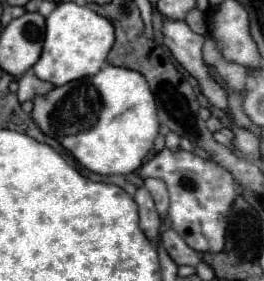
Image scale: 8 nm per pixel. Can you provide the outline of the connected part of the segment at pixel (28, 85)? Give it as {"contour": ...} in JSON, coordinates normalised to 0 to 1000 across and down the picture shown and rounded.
{"contour":[[[117,253],[80,267],[64,281],[64,295],[72,295],[72,324],[64,331],[72,331],[72,359],[80,367],[87,359],[117,359],[133,345],[133,331],[178,331],[178,324],[201,317],[201,302],[186,302],[170,288],[148,288]]]}

